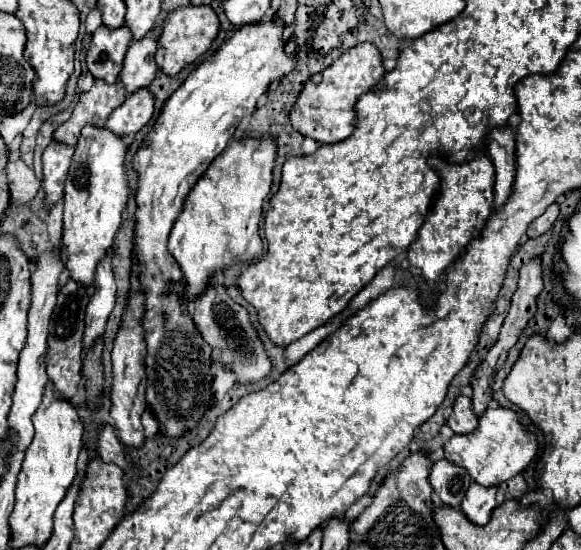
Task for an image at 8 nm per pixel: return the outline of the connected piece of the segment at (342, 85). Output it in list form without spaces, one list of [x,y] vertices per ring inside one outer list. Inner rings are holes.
[[[365,42],[355,48],[349,48],[329,68],[307,80],[295,106],[291,108],[293,128],[303,136],[309,136],[321,144],[335,144],[349,138],[357,124],[355,104],[359,96],[371,90],[383,76],[385,76],[383,58],[381,52],[375,48],[375,44]]]

